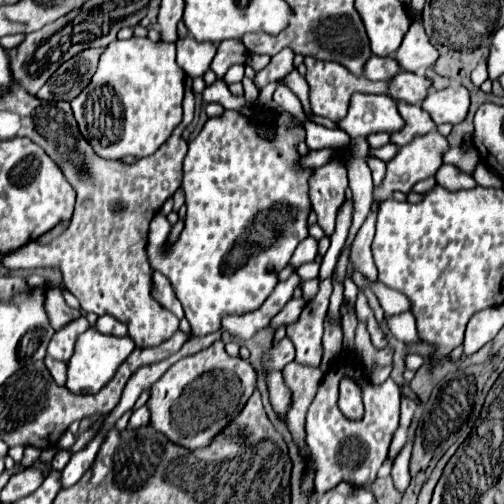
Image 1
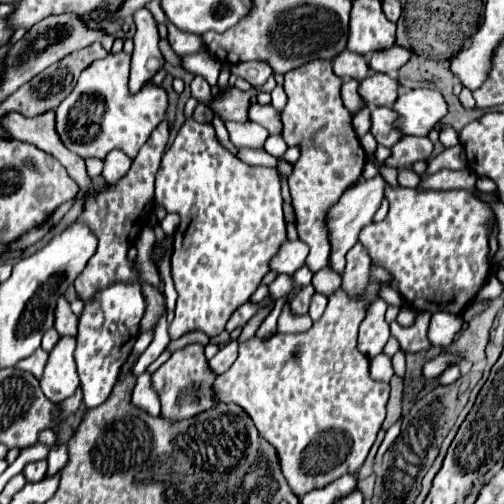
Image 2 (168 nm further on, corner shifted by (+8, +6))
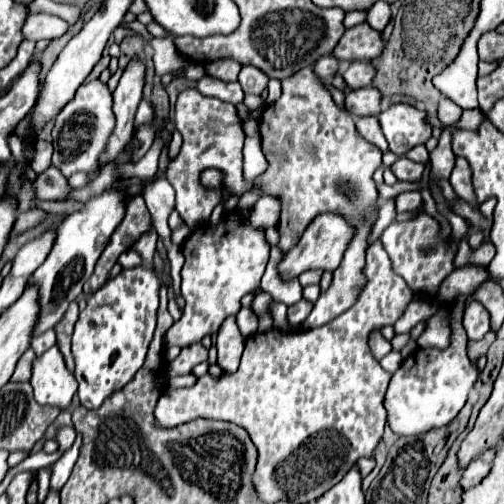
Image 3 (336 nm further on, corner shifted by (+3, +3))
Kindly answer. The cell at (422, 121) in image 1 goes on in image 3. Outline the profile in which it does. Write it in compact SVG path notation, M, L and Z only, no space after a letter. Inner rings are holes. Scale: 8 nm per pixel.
M355 117L357 121L357 129L359 133L373 145L377 145L383 153L389 151L389 145L383 137L383 131L381 131L381 125L379 125L379 119L377 117Z

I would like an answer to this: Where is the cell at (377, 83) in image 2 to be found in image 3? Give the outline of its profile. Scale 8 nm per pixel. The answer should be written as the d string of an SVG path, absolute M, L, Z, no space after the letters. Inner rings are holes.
M371 87L355 89L345 95L345 107L351 115L379 115L381 113L381 91Z

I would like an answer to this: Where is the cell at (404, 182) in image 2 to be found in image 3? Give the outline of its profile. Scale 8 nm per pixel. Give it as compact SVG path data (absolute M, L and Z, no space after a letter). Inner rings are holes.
M403 191L395 197L395 207L397 213L403 211L415 211L421 205L421 193L419 191Z

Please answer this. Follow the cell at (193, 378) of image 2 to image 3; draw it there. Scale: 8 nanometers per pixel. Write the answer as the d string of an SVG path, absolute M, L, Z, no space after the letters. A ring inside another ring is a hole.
M193 343L189 347L183 347L179 357L169 361L167 371L169 375L187 375L193 371L193 367L207 359L207 349L201 343Z

